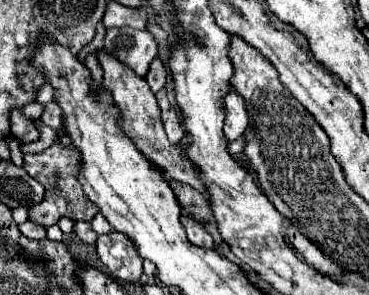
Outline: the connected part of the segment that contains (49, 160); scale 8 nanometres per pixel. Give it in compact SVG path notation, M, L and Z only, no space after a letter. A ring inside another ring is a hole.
M62 143L58 145L50 145L48 149L44 149L42 153L28 153L24 155L24 165L26 173L30 173L30 177L34 177L36 181L40 181L46 189L44 201L34 205L30 209L30 219L40 223L42 227L50 227L54 223L58 223L60 217L70 217L74 221L92 221L92 217L98 213L98 207L94 203L90 203L90 199L86 199L82 187L78 185L78 167L80 167L80 155L78 151L70 145L64 147ZM56 185L56 187L52 187Z

